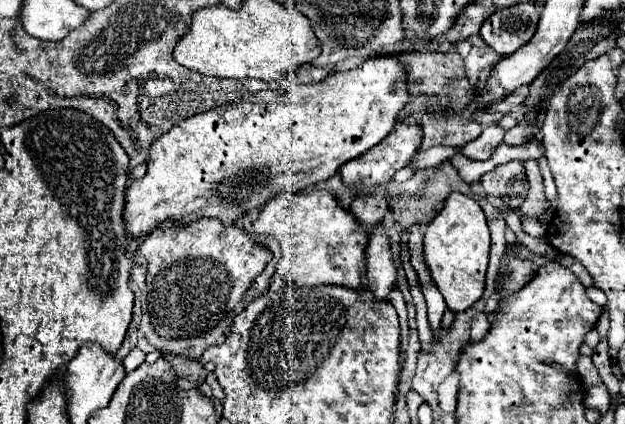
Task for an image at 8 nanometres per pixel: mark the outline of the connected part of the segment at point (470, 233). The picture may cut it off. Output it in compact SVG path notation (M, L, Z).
M458 191L450 193L442 211L428 225L424 237L426 265L430 269L434 285L442 293L450 311L460 313L472 307L482 297L486 285L488 253L490 253L490 231L482 207L474 199Z

